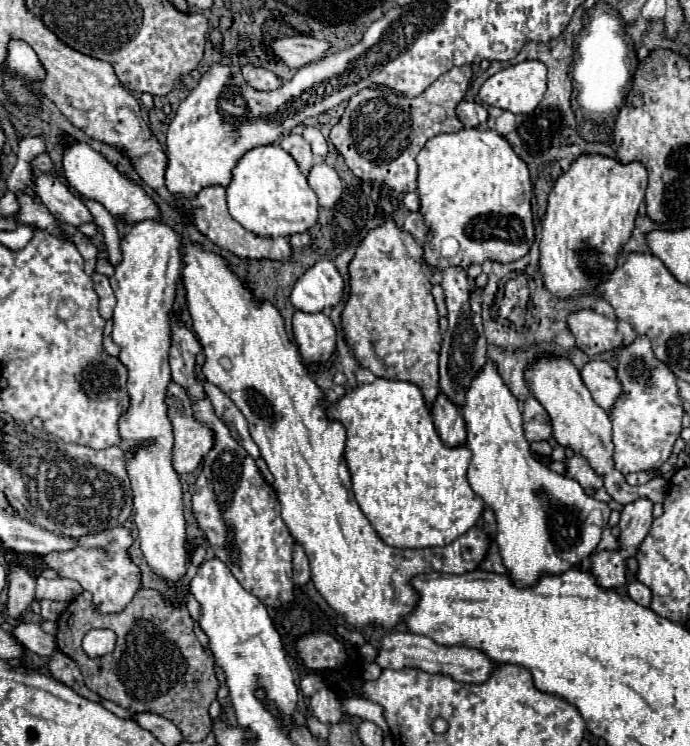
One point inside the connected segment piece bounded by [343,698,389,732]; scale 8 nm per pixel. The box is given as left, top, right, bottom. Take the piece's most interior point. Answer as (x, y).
(361, 707)

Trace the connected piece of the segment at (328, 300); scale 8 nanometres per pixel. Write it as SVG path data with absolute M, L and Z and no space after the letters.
M321 260L309 268L291 292L291 302L301 312L323 312L341 302L345 290L343 276L331 260Z

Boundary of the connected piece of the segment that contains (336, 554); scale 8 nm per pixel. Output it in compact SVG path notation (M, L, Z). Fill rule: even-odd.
M197 244L185 246L183 252L183 284L187 290L187 304L193 318L193 330L203 346L203 354L207 356L203 376L219 386L247 418L249 432L259 446L271 474L275 476L273 488L281 504L283 522L287 524L295 542L303 546L311 564L311 580L319 594L327 600L327 604L355 628L379 624L391 630L399 622L403 622L405 616L411 614L417 606L419 594L411 586L413 576L417 576L419 572L473 572L485 560L485 554L491 546L491 538L483 526L473 526L449 546L425 550L399 550L387 546L377 536L351 490L351 476L343 456L345 428L341 422L329 420L325 408L319 406L323 392L305 372L297 346L287 338L279 310L269 304L269 300L253 300L253 296L245 292L241 280L237 280L237 276L233 276L233 272L225 268L225 260L221 256L205 252Z

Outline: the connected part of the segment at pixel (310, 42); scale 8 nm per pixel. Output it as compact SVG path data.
M297 34L291 38L279 38L273 42L273 52L291 68L301 68L315 60L325 58L331 44L327 40L317 40L313 36Z

